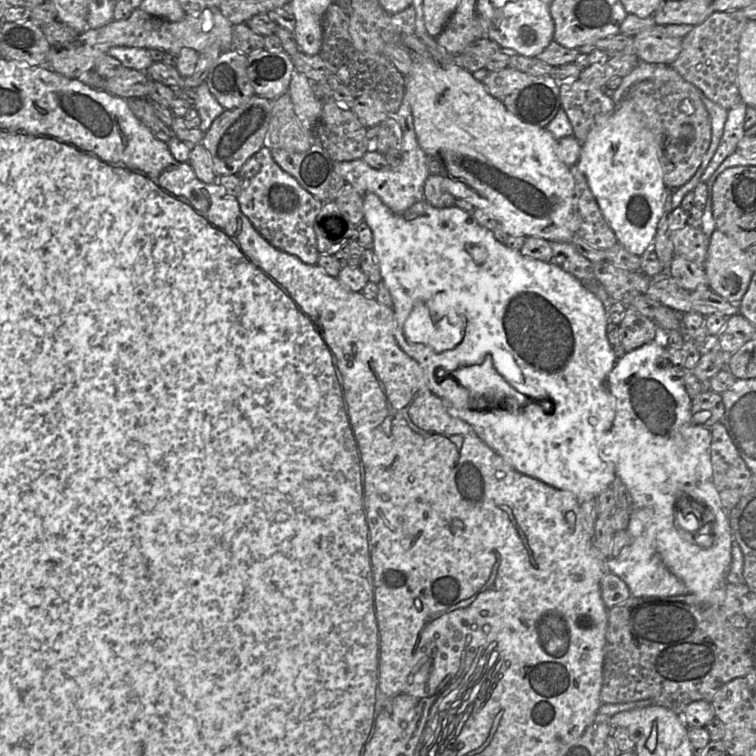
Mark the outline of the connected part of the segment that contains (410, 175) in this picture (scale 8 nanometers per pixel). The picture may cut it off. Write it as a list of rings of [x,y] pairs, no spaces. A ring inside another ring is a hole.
[[[405,91],[401,106],[394,114],[394,117],[403,130],[402,161],[398,167],[387,170],[377,170],[369,166],[364,159],[361,158],[352,161],[334,162],[334,171],[360,195],[364,196],[367,193],[374,193],[394,213],[403,214],[415,203],[424,201],[424,184],[430,175],[428,162],[431,157],[426,154],[418,143],[407,91]]]

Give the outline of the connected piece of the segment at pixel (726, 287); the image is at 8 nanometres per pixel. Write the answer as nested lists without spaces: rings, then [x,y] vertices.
[[[718,229],[709,236],[703,269],[709,288],[734,304],[740,303],[753,275],[745,251]]]

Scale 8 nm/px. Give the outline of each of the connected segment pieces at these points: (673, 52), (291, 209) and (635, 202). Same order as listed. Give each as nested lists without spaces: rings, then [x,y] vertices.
[[[662,25],[640,32],[633,37],[633,42],[640,61],[651,64],[671,65],[682,49],[682,39],[669,35]]]
[[[262,146],[237,173],[240,193],[236,197],[240,211],[272,246],[296,256],[308,265],[316,265],[320,253],[314,223],[323,202],[305,190],[297,180],[274,161],[271,149]]]
[[[622,100],[620,103],[615,103],[615,110],[607,121],[594,129],[582,142],[580,164],[600,211],[613,230],[618,243],[630,253],[642,255],[652,247],[663,213],[667,187],[663,180],[654,140],[630,102]]]

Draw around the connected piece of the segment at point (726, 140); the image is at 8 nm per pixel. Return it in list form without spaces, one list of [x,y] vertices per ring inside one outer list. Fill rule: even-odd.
[[[741,101],[728,110],[728,116],[724,125],[721,141],[711,161],[700,177],[701,183],[706,183],[720,164],[728,156],[736,152],[738,142],[745,132],[744,120],[747,107],[748,106]]]

